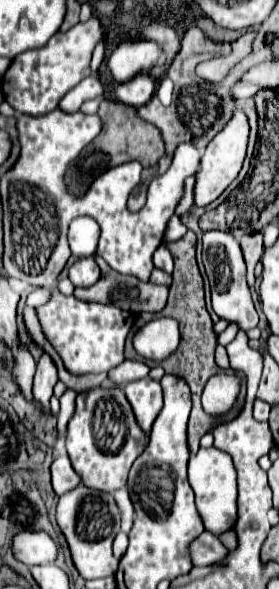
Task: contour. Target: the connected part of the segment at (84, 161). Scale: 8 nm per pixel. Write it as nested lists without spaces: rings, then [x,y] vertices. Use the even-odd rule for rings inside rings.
[[[105,99],[97,113],[103,121],[101,133],[97,135],[97,139],[93,139],[93,143],[87,149],[81,151],[79,163],[73,163],[73,167],[69,167],[67,183],[69,183],[69,191],[73,191],[75,195],[83,195],[89,183],[109,167],[121,165],[125,161],[139,161],[143,167],[155,167],[157,161],[165,155],[165,143],[161,131],[153,123],[143,121],[135,107]]]

